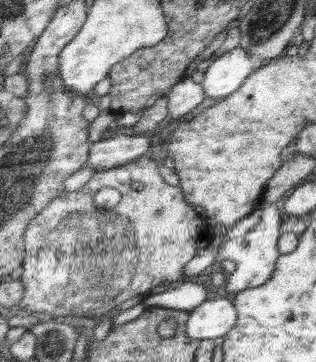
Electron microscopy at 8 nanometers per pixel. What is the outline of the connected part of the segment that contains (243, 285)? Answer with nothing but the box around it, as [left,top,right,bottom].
[209,202,282,294]

